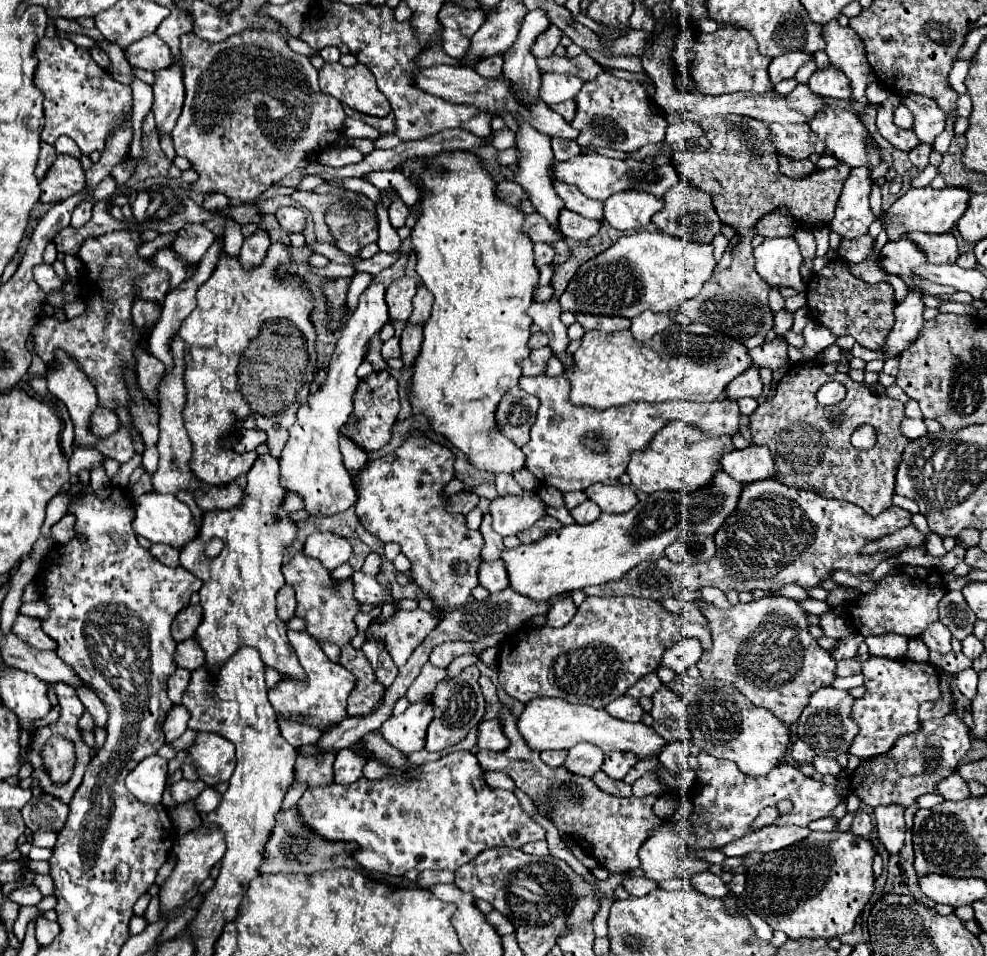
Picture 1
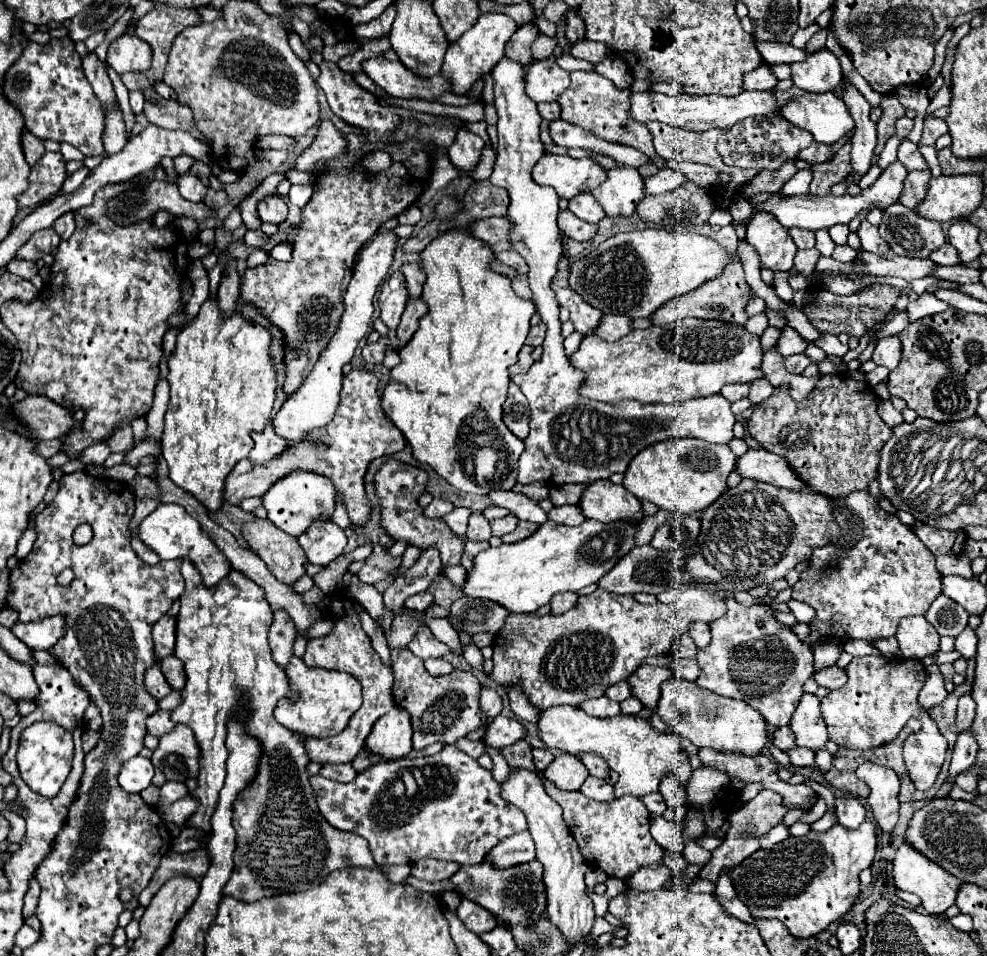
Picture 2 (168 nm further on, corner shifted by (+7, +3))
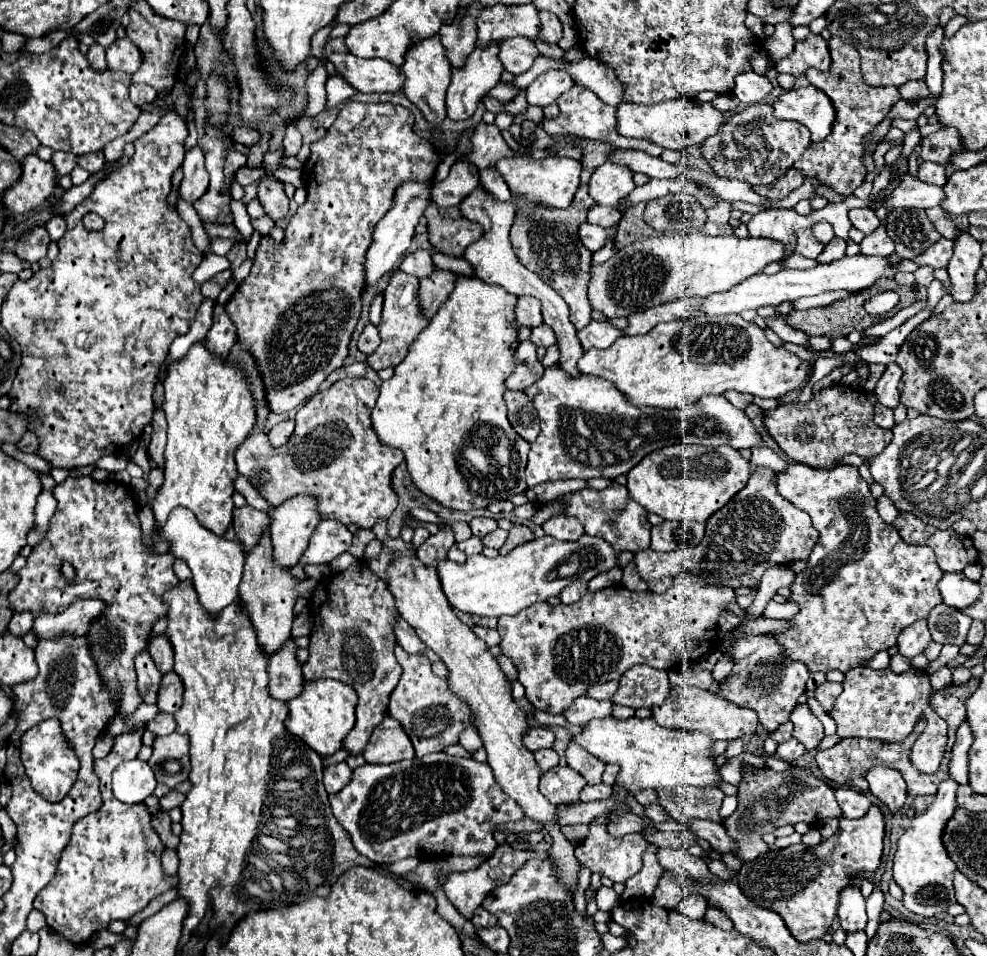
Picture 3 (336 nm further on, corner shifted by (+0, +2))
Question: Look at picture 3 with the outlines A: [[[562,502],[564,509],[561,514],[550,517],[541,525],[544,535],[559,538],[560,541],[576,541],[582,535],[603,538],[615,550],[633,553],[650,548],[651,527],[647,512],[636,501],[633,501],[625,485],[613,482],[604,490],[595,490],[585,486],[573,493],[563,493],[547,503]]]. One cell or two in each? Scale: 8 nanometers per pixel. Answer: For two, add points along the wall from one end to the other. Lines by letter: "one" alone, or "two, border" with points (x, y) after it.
A: two, border (561, 514), (573, 516), (583, 527), (585, 533)

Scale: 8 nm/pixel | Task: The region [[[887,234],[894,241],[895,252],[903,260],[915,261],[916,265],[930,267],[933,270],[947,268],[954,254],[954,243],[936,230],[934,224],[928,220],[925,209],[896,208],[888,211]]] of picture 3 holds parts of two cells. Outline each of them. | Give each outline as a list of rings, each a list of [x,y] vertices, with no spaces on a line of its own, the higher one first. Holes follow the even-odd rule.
[[[896,208],[888,211],[887,234],[894,241],[895,252],[903,260],[912,260],[914,257],[920,256],[920,253],[925,253],[930,245],[942,237],[934,224],[928,220],[926,210],[916,208]]]
[[[945,237],[930,245],[925,253],[920,253],[920,256],[914,257],[911,261],[915,261],[916,265],[922,267],[930,267],[933,270],[947,268],[949,261],[954,254],[954,243]]]

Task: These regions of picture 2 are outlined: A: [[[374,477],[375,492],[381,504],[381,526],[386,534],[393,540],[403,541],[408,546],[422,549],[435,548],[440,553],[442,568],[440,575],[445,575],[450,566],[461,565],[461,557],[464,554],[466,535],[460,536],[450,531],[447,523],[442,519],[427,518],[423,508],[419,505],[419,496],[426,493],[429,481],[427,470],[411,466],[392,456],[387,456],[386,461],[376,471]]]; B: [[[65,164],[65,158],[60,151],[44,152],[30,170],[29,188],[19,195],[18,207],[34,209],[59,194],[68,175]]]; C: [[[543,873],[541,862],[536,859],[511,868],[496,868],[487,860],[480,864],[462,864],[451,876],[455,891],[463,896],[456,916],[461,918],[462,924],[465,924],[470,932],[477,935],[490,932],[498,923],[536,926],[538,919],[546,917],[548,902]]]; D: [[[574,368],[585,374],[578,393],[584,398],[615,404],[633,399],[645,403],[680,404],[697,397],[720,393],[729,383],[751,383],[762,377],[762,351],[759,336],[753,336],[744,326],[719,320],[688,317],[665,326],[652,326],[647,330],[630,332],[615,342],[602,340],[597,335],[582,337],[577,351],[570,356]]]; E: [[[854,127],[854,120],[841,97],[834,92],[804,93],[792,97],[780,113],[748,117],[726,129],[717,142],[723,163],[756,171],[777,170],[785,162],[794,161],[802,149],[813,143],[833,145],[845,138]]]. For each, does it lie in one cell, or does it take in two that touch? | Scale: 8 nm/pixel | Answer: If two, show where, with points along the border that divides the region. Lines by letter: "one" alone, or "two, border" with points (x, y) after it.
A: one
B: one
C: two, border (463, 898), (471, 899), (484, 907), (498, 922)
D: one
E: two, border (780, 112), (791, 123), (805, 129), (812, 136), (814, 142)

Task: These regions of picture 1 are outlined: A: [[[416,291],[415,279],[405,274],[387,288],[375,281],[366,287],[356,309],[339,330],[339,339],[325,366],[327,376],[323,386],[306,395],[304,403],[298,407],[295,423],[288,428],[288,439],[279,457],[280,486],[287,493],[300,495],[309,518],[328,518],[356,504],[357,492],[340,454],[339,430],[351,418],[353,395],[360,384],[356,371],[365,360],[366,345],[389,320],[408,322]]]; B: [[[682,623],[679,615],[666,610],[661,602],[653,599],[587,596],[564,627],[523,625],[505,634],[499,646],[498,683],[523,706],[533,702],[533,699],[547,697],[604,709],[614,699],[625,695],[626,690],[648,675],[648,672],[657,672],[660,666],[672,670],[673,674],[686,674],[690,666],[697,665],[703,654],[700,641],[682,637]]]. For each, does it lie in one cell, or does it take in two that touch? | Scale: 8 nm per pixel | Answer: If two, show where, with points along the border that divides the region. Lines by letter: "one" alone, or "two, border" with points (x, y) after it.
A: two, border (386, 288), (384, 299), (390, 319)
B: two, border (685, 638), (670, 646), (660, 656), (660, 665)

